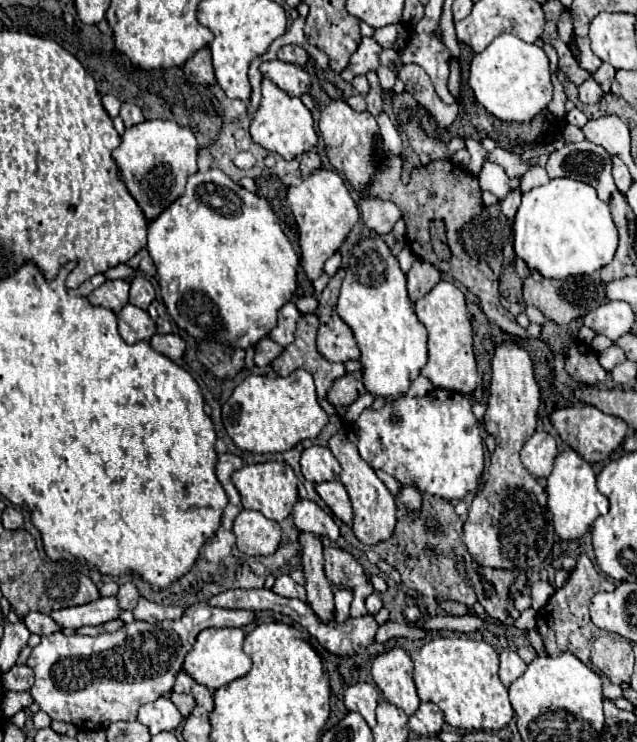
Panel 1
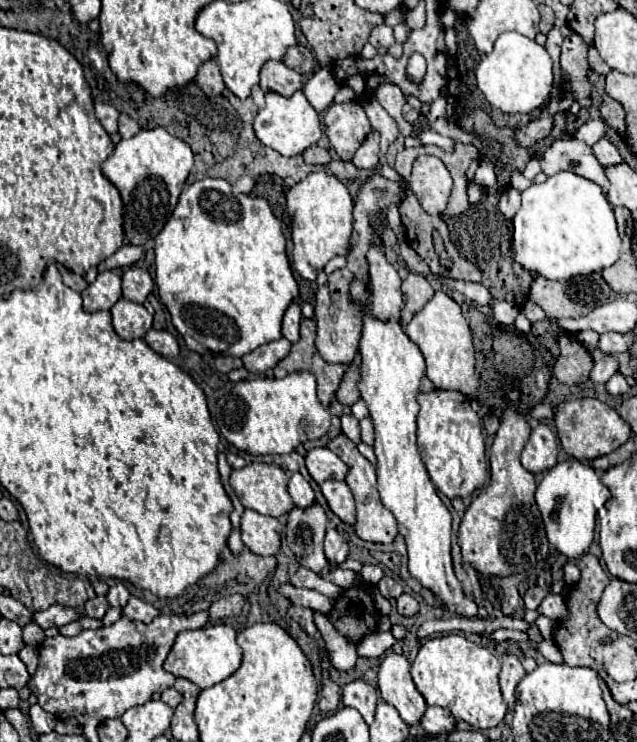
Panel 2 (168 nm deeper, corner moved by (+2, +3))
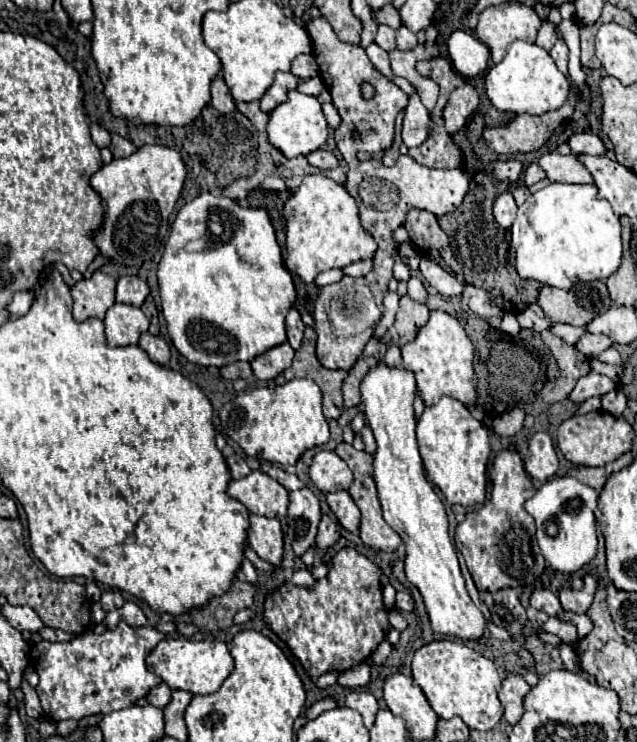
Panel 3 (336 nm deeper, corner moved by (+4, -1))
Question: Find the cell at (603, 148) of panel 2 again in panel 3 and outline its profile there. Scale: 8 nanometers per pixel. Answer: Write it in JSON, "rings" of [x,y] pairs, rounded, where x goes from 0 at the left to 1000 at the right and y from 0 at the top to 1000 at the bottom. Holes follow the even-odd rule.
{"rings":[[[901,179],[892,185],[892,198],[898,201],[901,209],[907,206],[923,206],[923,209],[948,209],[951,198],[939,182],[929,179]]]}

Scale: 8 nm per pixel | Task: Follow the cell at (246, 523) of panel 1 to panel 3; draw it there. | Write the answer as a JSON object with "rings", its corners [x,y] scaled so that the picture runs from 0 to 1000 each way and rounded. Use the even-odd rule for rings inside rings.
{"rings":[[[392,694],[392,737],[402,748],[427,761],[436,761],[446,748],[446,724],[436,699]]]}

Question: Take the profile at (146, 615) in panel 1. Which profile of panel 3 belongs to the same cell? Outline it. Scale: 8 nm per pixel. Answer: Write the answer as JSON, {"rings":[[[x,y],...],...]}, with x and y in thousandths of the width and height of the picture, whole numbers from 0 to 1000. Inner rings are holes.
{"rings":[[[198,810],[192,815],[192,821],[185,821],[185,829],[192,837],[198,837],[204,845],[220,845],[220,842],[229,842],[229,832],[223,826],[223,821],[207,813],[207,810]]]}

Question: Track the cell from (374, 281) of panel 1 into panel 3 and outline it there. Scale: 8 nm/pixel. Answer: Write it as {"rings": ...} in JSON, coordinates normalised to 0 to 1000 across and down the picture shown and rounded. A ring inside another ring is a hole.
{"rings":[[[593,489],[571,508],[565,530],[568,551],[593,597],[593,608],[587,613],[587,646],[603,699],[637,735],[637,778],[656,791],[666,807],[678,850],[710,856],[725,864],[757,864],[766,850],[763,834],[732,796],[716,740],[703,724],[703,697],[697,681],[669,648],[656,611],[653,565],[647,551],[653,535],[650,505],[637,497],[619,497]]]}

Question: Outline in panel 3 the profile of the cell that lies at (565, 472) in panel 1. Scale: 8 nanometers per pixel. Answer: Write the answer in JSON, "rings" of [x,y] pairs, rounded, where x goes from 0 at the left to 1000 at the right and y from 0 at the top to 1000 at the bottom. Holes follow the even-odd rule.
{"rings":[[[867,643],[867,648],[857,648],[845,659],[845,664],[826,675],[826,689],[841,702],[841,726],[848,735],[848,745],[870,770],[895,775],[936,751],[936,675],[939,664],[901,643]]]}

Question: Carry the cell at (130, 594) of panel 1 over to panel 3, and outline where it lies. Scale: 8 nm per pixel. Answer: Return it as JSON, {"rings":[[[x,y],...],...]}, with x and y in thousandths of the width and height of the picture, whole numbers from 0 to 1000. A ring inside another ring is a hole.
{"rings":[[[163,796],[160,799],[160,807],[157,807],[157,815],[163,823],[179,823],[185,818],[192,818],[195,807],[188,802],[188,796]]]}

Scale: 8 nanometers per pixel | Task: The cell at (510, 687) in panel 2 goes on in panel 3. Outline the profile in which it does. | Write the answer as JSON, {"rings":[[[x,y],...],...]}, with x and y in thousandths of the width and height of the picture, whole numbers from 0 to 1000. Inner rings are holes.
{"rings":[[[801,907],[788,918],[785,945],[791,950],[791,969],[801,977],[810,977],[823,961],[823,939],[832,931],[832,923],[823,918],[823,912]]]}

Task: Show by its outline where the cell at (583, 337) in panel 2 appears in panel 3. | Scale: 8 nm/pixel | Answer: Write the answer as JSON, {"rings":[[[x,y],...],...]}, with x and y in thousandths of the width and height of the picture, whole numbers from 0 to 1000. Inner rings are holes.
{"rings":[[[867,435],[863,438],[863,446],[870,449],[870,451],[876,451],[879,457],[885,457],[889,462],[895,462],[895,465],[901,465],[907,457],[911,457],[911,451],[914,451],[914,441],[901,441],[901,438],[885,438],[885,435]]]}

